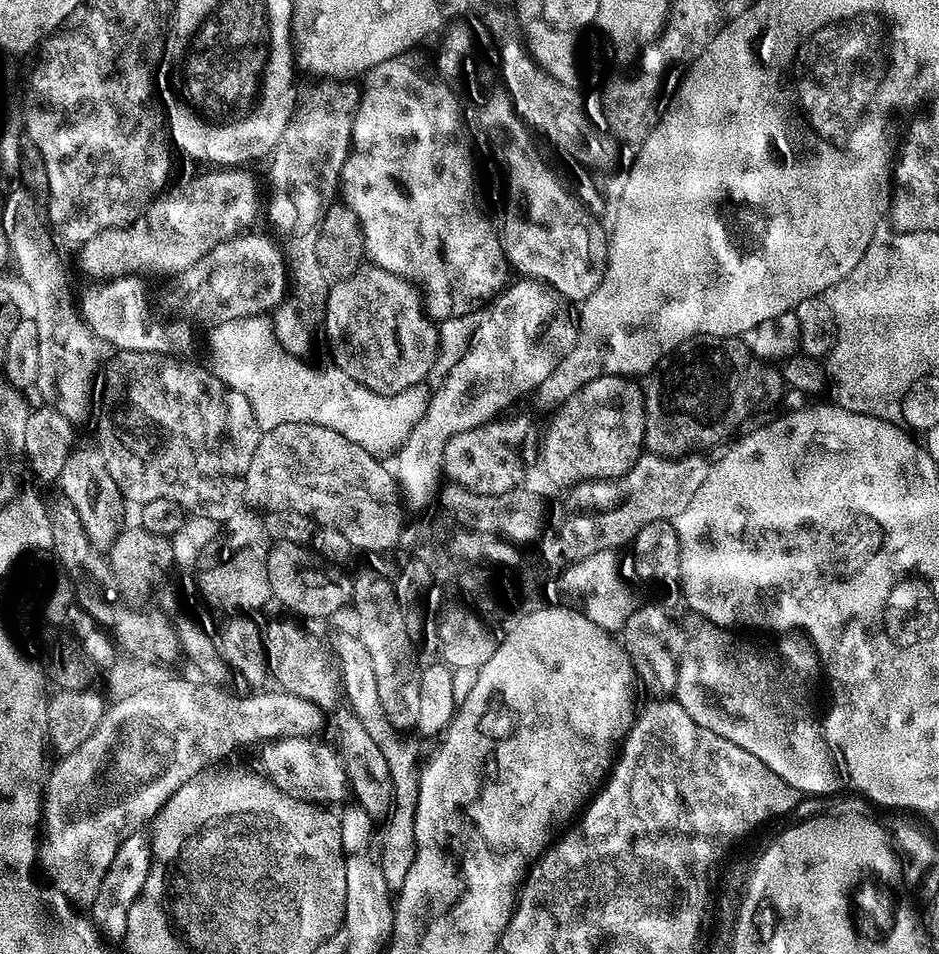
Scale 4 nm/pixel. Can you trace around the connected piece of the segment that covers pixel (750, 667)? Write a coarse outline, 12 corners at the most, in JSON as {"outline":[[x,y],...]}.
{"outline":[[715,624],[687,629],[674,698],[805,797],[840,788],[821,725],[784,672]]}

